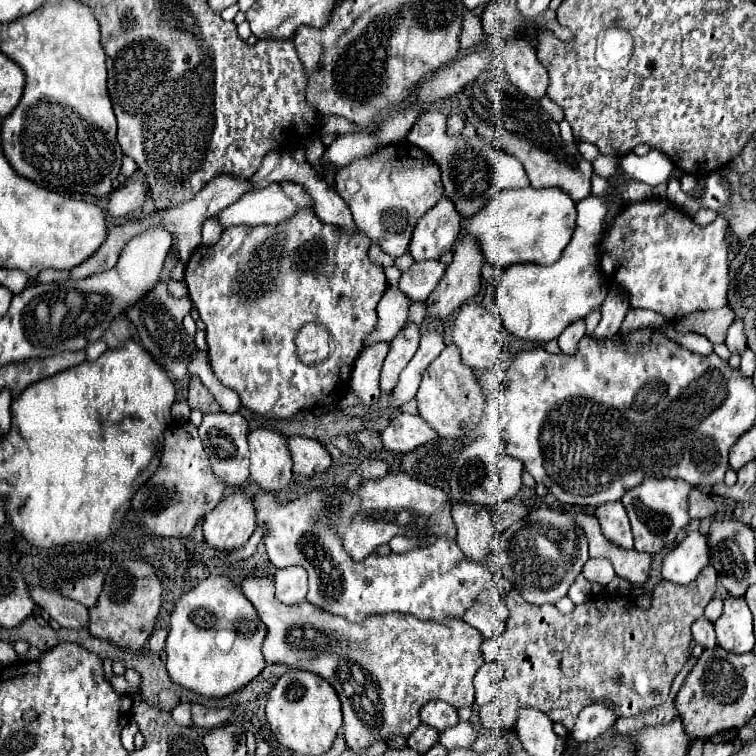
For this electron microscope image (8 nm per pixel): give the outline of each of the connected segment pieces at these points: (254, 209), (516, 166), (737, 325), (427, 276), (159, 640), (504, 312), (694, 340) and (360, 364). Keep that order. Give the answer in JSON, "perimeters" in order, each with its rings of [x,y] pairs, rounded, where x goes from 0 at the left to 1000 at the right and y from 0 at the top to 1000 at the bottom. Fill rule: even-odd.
{"perimeters":[[[[366,241],[366,243],[356,243],[348,251],[332,251],[332,254],[321,257],[311,270],[306,270],[292,283],[287,283],[287,288],[292,291],[292,296],[298,302],[311,299],[311,296],[327,296],[327,299],[358,296],[358,299],[366,299],[366,296],[377,294],[380,288],[385,288],[396,275],[411,275],[411,262],[406,259],[406,254],[401,254],[396,249],[396,243]]],[[[578,146],[562,148],[554,153],[549,167],[544,169],[538,185],[544,190],[554,193],[560,201],[565,201],[578,214],[578,220],[583,222],[583,235],[586,235],[586,246],[589,246],[586,257],[599,265],[604,280],[612,288],[620,288],[631,278],[636,278],[642,272],[642,267],[649,265],[649,259],[655,259],[660,251],[700,246],[697,230],[692,228],[692,220],[687,217],[687,212],[655,198],[644,185],[639,185],[634,180],[628,180],[623,185],[612,185],[612,180],[604,180],[604,183],[591,180],[589,161],[591,161],[589,151],[583,151]]],[[[972,423],[972,426],[964,431],[959,455],[962,455],[962,460],[964,460],[970,468],[983,468],[983,463],[988,460],[988,450],[985,450],[985,442],[983,442],[983,426],[980,426],[980,423]]],[[[581,344],[546,347],[546,352],[528,368],[528,381],[541,397],[562,399],[565,392],[575,384],[581,370],[586,368],[589,354],[591,352]]],[[[210,831],[202,836],[202,841],[197,844],[197,860],[200,862],[213,862],[218,857],[218,844],[221,844],[221,833]]],[[[776,259],[763,267],[763,307],[750,323],[745,339],[731,352],[681,349],[668,357],[655,386],[655,407],[665,421],[668,435],[689,450],[726,452],[758,426],[771,423],[782,410],[792,407],[803,392],[803,368],[792,352],[792,315],[798,302],[798,280],[803,265],[798,259]],[[787,325],[787,357],[784,357]]],[[[880,434],[877,442],[885,450],[893,450],[896,455],[903,455],[914,466],[922,466],[922,468],[930,468],[930,471],[943,466],[943,455],[930,442],[922,442],[922,439],[896,439],[893,434]]],[[[499,452],[488,458],[483,466],[478,466],[475,476],[470,476],[462,513],[470,516],[478,534],[493,534],[501,526],[504,521],[501,492],[512,466],[515,466],[515,452]]]]}

